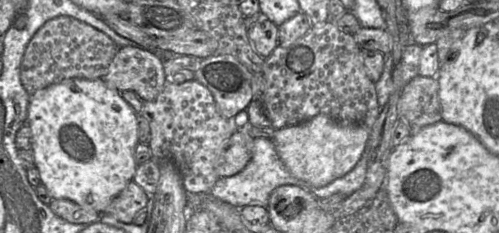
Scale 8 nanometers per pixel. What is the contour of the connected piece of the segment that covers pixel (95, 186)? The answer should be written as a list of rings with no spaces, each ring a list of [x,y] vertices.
[[[83,78],[68,79],[63,82],[49,85],[46,88],[36,91],[30,96],[28,106],[27,124],[31,129],[31,149],[34,153],[35,167],[39,171],[42,184],[46,187],[52,199],[69,199],[84,207],[90,207],[100,214],[103,214],[110,202],[133,180],[138,167],[135,161],[135,149],[138,140],[139,115],[125,101],[122,94],[104,82],[102,78],[89,80]]]

